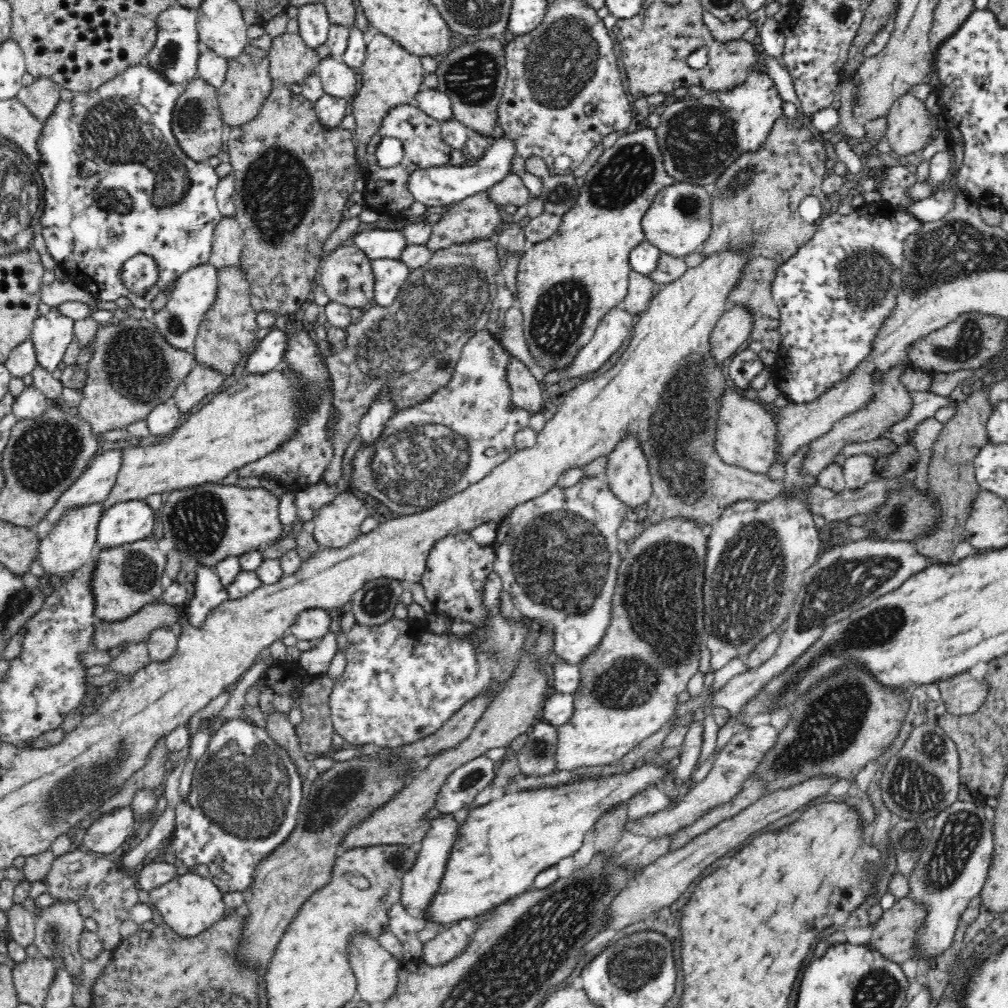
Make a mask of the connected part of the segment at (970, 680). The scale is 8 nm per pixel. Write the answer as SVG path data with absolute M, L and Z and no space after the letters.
M968 671L944 678L937 684L947 712L958 716L976 712L985 703L989 691L985 678L977 680Z

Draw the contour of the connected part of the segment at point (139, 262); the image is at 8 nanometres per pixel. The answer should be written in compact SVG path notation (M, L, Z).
M142 254L129 258L121 268L121 277L126 288L136 294L144 294L146 290L150 290L150 286L156 284L156 276L158 267L154 259Z

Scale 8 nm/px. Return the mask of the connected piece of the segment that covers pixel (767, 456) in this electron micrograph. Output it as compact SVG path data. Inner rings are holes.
M727 387L719 399L714 449L720 460L754 473L765 473L777 460L776 422L761 402L749 400Z

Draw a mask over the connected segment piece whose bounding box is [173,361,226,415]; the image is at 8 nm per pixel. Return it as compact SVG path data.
M196 361L188 376L180 382L173 393L180 413L183 415L190 412L204 396L212 395L217 390L224 388L225 381L224 374Z

